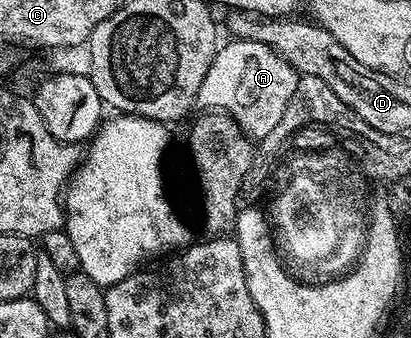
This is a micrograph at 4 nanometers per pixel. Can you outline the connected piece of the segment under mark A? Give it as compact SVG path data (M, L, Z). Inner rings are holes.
M230 39L228 43L218 47L211 70L207 70L203 86L199 86L196 107L210 112L224 112L250 140L264 141L283 118L283 112L291 102L291 94L295 94L299 73L263 42Z

